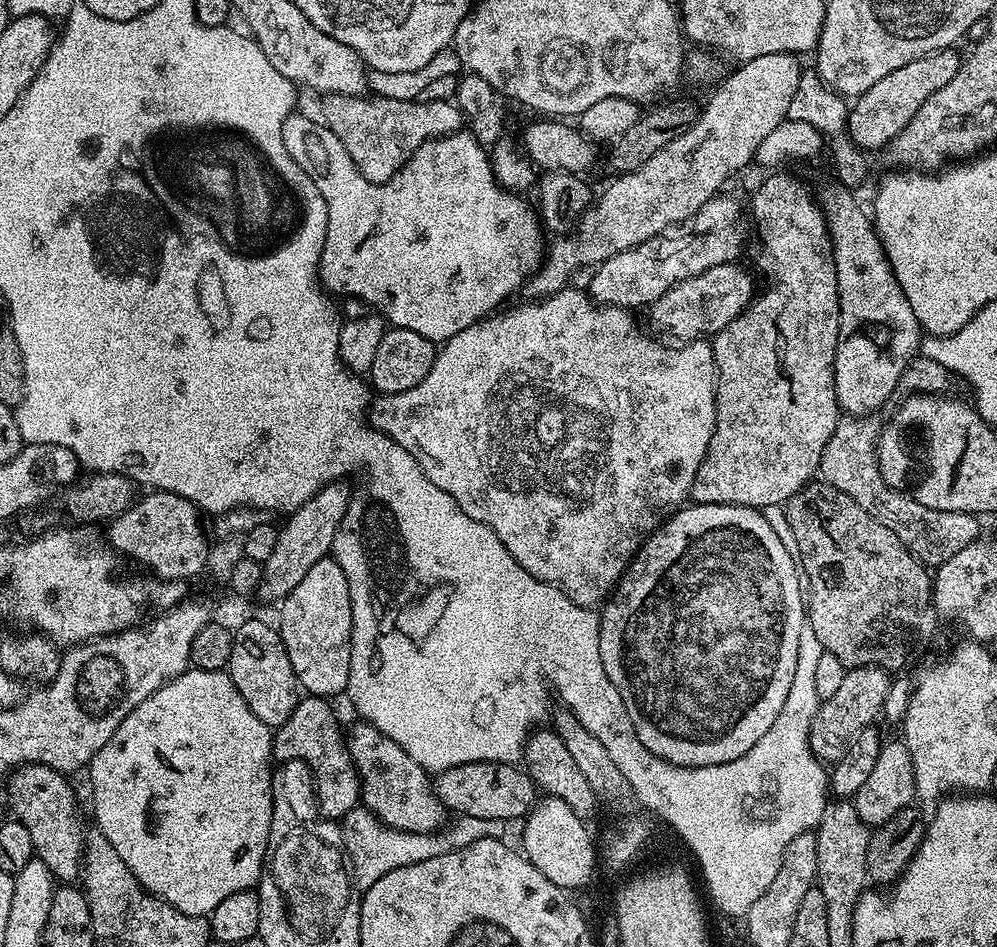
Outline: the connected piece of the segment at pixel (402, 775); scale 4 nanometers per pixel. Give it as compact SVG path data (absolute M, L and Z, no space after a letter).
M359 722L346 732L346 747L360 775L360 804L382 823L407 832L434 832L444 827L446 809L436 796L429 773L398 742L367 722Z

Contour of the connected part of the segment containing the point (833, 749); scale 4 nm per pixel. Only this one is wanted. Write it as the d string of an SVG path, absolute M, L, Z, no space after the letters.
M850 668L846 678L842 678L842 687L834 693L834 698L821 703L818 714L810 726L810 746L816 759L821 762L835 762L841 760L850 750L850 742L862 734L862 730L873 727L881 715L890 676L882 668Z

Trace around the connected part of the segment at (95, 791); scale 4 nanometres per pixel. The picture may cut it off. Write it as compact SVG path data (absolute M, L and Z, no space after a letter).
M189 667L181 676L173 676L168 683L156 691L146 702L142 702L114 730L110 742L98 750L98 754L87 769L92 779L92 812L96 815L95 827L118 850L118 858L126 862L130 874L147 892L165 900L170 906L182 910L182 914L207 917L224 898L239 891L255 889L260 883L260 872L264 869L264 855L268 849L268 835L272 821L272 774L274 757L272 754L273 729L268 728L246 706L238 686L229 678L227 671L202 670Z

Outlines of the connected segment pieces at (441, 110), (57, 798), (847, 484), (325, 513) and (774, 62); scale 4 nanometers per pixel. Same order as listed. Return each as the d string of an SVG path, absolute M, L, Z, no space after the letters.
M373 94L325 95L322 102L323 123L344 147L357 173L371 184L385 184L397 170L428 140L438 140L465 127L466 116L451 99L421 98L399 101Z
M22 764L6 781L6 804L11 815L30 833L34 856L44 862L60 882L81 879L86 835L86 828L80 825L80 812L76 809L76 792L68 785L68 780L65 773L55 772L45 764Z
M844 418L837 423L834 434L822 454L819 475L823 483L832 484L842 494L850 494L862 510L866 510L886 530L894 530L903 544L925 566L945 564L958 550L966 550L970 542L981 539L980 524L971 512L939 512L922 506L911 496L892 488L880 473L880 457L874 443L874 432L863 428L856 418Z
M339 479L317 487L309 495L313 496L289 518L288 525L280 528L278 546L274 546L274 554L270 554L270 558L263 564L259 599L262 598L273 606L279 605L290 594L290 590L294 590L294 586L302 582L303 576L310 571L310 566L314 566L314 562L325 559L331 553L332 543L344 521L348 503L354 495L354 489L344 483L348 482Z
M779 52L778 54L762 54L762 58L745 60L716 88L716 93L708 100L708 105L702 108L693 122L692 128L686 130L674 142L662 146L658 154L646 158L636 172L626 172L615 177L616 180L604 193L599 193L598 199L580 217L574 234L561 235L551 241L546 255L539 268L524 282L523 295L528 298L543 298L553 296L555 292L569 287L576 268L584 268L587 264L599 266L606 263L614 254L622 254L622 250L630 250L642 242L655 236L663 236L669 230L683 225L692 216L721 191L720 188L735 172L740 172L756 159L756 151L762 140L776 126L788 119L790 102L794 99L795 91L802 73L802 66L793 53Z

